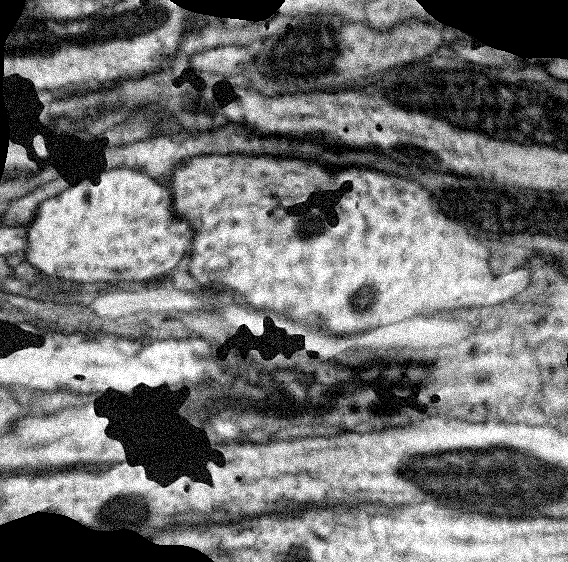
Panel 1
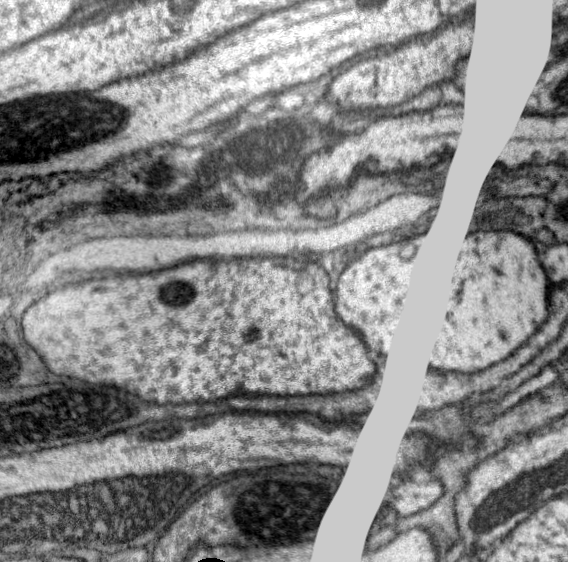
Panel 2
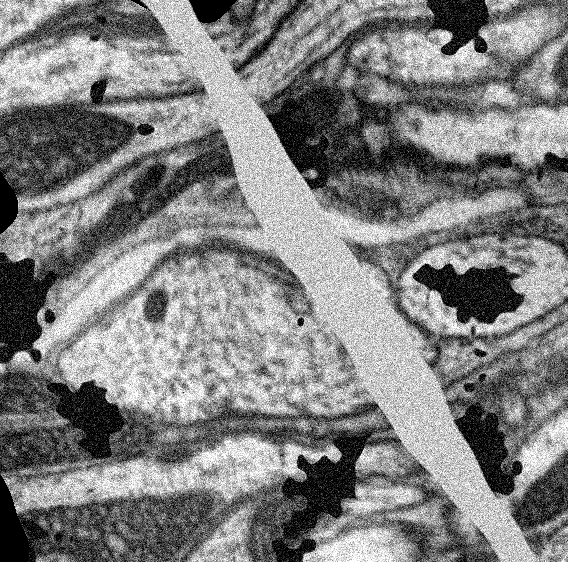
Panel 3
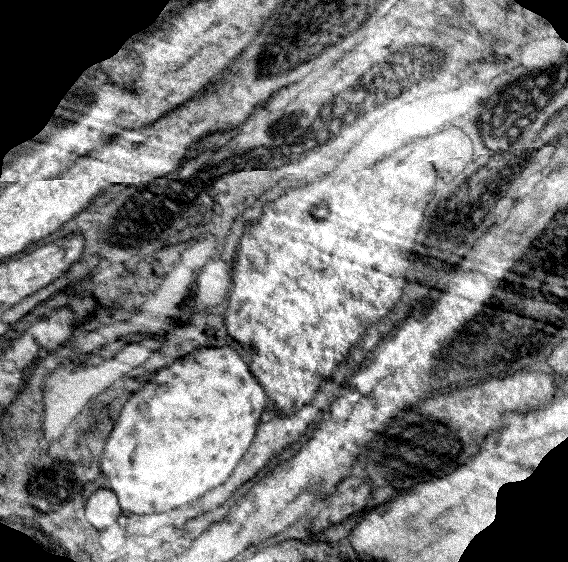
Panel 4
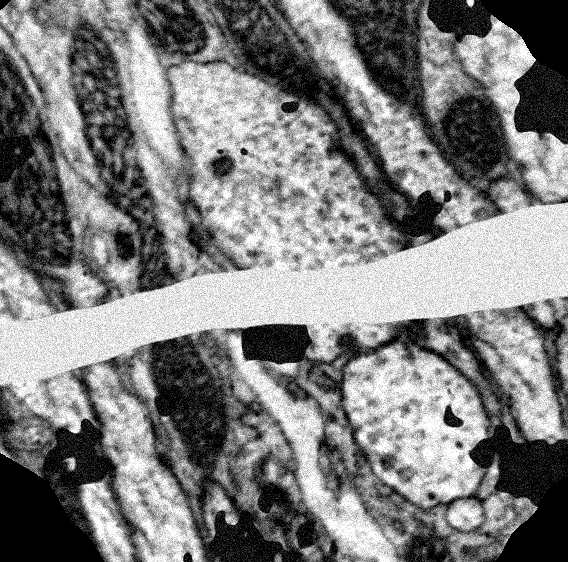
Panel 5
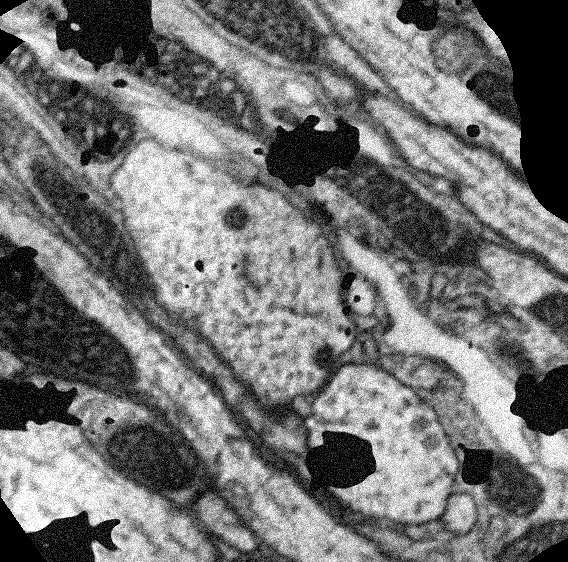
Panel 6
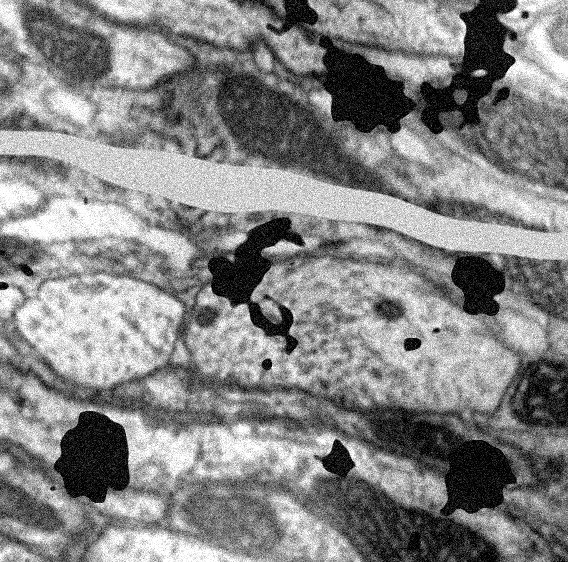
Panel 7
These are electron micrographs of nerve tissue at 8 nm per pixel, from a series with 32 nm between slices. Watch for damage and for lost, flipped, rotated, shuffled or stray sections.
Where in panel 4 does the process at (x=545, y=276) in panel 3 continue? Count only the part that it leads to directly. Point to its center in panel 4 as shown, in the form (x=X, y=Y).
(x=189, y=430)

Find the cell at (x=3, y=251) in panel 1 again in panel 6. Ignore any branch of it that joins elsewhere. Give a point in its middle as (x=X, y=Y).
(x=461, y=515)

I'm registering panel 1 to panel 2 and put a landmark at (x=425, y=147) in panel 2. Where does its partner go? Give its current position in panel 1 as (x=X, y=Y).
(x=75, y=352)

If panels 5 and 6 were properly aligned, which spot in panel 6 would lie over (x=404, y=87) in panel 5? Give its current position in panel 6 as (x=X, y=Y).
(x=119, y=378)

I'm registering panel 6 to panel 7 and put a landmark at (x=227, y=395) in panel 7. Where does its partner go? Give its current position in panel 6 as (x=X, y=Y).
(x=244, y=392)

